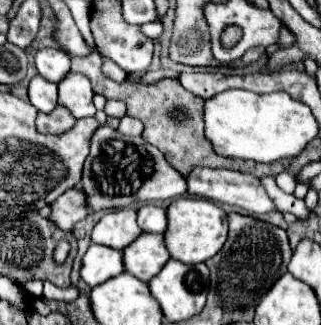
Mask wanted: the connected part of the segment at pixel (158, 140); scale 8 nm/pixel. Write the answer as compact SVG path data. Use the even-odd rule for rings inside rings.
M95 49L91 55L85 59L73 59L73 71L83 73L91 79L93 91L103 93L107 99L121 99L127 103L127 115L139 119L145 129L143 129L143 139L149 141L151 145L157 145L161 153L169 153L169 163L181 171L185 177L193 171L193 167L211 167L211 169L235 169L243 173L253 173L255 177L265 177L265 175L279 175L281 171L289 171L291 159L285 161L275 161L273 165L257 165L253 161L241 161L241 159L227 159L217 153L213 153L213 147L209 145L209 139L203 135L203 105L205 99L199 95L193 95L187 91L177 79L161 79L151 85L143 83L115 83L107 79L101 71L101 57L99 51Z

